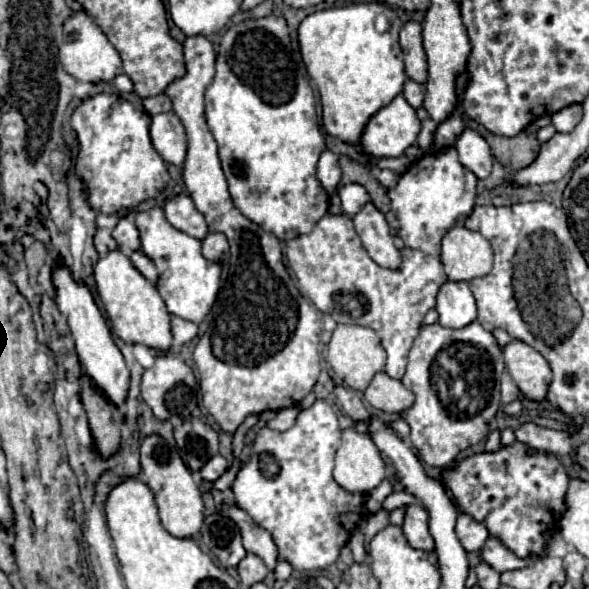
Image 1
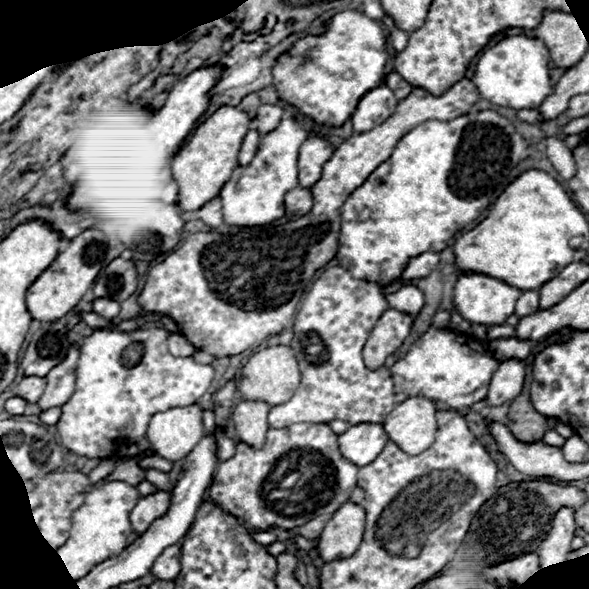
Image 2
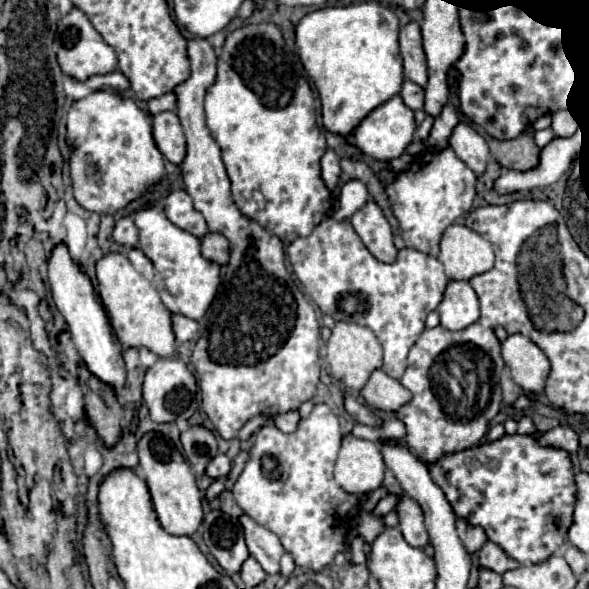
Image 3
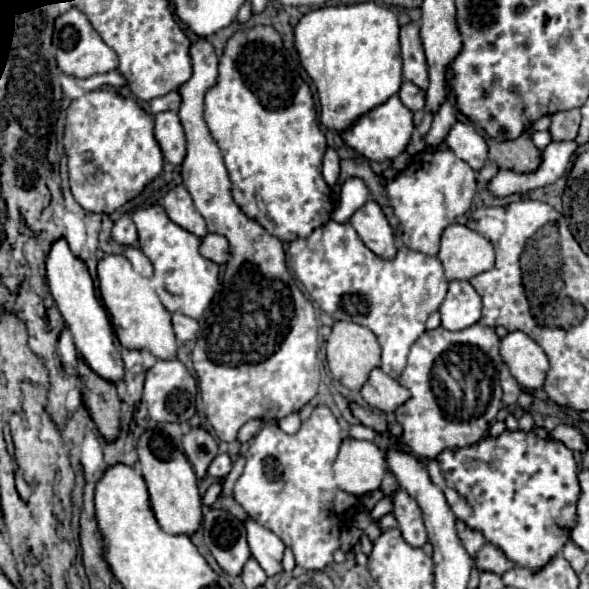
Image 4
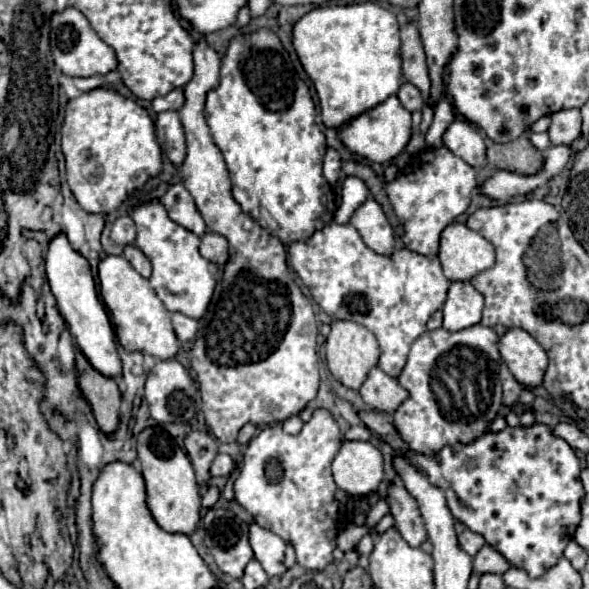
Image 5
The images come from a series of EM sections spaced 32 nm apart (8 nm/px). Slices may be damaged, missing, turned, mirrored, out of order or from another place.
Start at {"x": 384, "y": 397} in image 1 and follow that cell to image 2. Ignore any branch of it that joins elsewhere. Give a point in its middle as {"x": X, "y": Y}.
{"x": 251, "y": 423}

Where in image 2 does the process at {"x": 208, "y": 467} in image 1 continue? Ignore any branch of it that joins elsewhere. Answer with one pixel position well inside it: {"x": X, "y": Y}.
{"x": 106, "y": 309}

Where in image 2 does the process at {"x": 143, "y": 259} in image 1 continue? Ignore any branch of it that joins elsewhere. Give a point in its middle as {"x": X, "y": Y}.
{"x": 249, "y": 148}

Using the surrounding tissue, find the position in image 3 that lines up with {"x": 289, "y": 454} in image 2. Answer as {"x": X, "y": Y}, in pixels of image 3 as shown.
{"x": 432, "y": 375}

